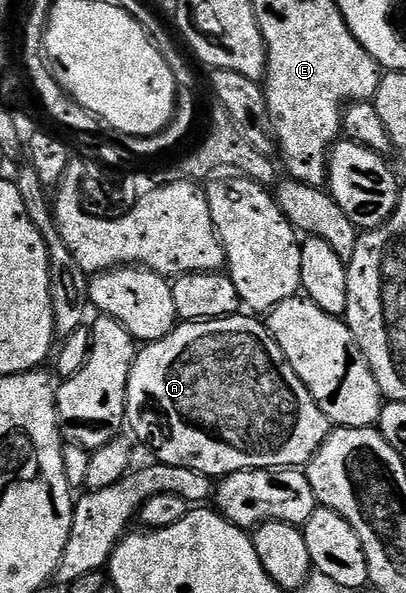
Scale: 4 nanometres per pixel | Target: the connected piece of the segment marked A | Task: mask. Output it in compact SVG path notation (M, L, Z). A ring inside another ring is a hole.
M237 314L235 316L225 316L222 320L194 320L191 322L177 323L166 338L145 343L137 351L136 361L130 372L130 382L128 383L128 410L126 413L126 424L132 432L144 444L152 447L152 452L157 461L161 464L169 464L174 467L186 467L192 471L211 478L223 478L231 472L245 472L247 468L300 468L307 465L312 459L312 455L322 446L322 442L328 439L330 422L322 414L322 410L314 402L310 390L294 374L294 366L286 362L286 354L278 346L278 342L268 331L267 323L260 324L251 315Z

